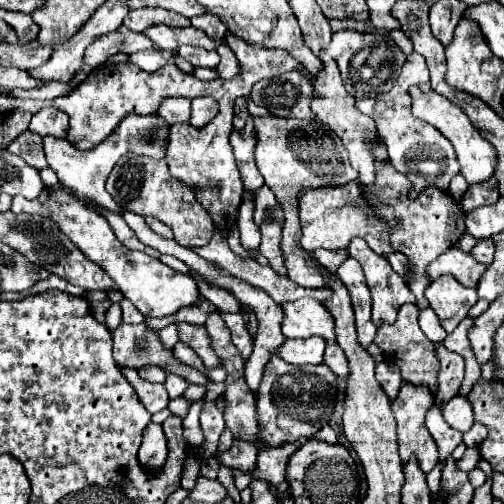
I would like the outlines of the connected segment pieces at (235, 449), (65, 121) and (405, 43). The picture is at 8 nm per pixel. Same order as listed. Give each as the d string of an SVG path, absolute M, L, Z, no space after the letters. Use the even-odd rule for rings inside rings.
M233 442L231 448L217 454L217 462L223 466L237 466L241 470L247 470L255 466L255 446L247 446L247 442Z
M41 108L29 124L31 132L37 132L39 136L43 134L53 134L53 136L67 136L67 126L69 126L69 118L65 112L55 110L55 108Z
M389 30L389 36L393 38L393 42L405 52L405 54L409 54L411 50L413 50L413 46L411 46L411 42L409 42L409 38L405 36L405 34L401 34L401 30Z

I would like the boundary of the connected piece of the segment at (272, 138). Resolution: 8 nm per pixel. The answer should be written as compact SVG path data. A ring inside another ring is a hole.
M255 118L257 128L257 148L255 162L259 172L265 178L265 184L273 190L285 212L285 228L281 250L287 264L287 274L307 288L323 288L325 280L307 250L301 248L301 222L299 222L299 194L307 186L345 186L359 178L359 172L353 170L345 146L339 142L339 136L317 118L313 120L295 120L295 118Z

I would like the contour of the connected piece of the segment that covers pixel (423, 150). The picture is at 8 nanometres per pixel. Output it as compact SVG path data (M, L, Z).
M411 52L405 60L397 78L397 82L393 84L389 94L379 94L375 98L365 98L359 100L357 106L363 114L371 116L377 124L379 136L383 138L387 152L389 152L389 162L395 166L395 170L399 170L401 174L405 174L415 188L427 188L431 186L441 186L441 190L447 190L449 180L459 174L459 162L455 156L455 150L451 146L451 142L431 124L419 120L413 116L411 112L411 96L409 96L409 86L415 84L423 92L431 89L429 87L429 70L425 58L417 52Z

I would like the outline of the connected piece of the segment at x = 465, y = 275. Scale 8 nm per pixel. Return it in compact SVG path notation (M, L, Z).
M455 246L451 250L447 250L447 254L443 254L443 258L437 258L435 262L431 262L431 278L451 274L463 286L469 286L469 288L477 288L479 278L483 276L483 270L487 270L485 264L477 262L473 258L473 254L463 252Z

